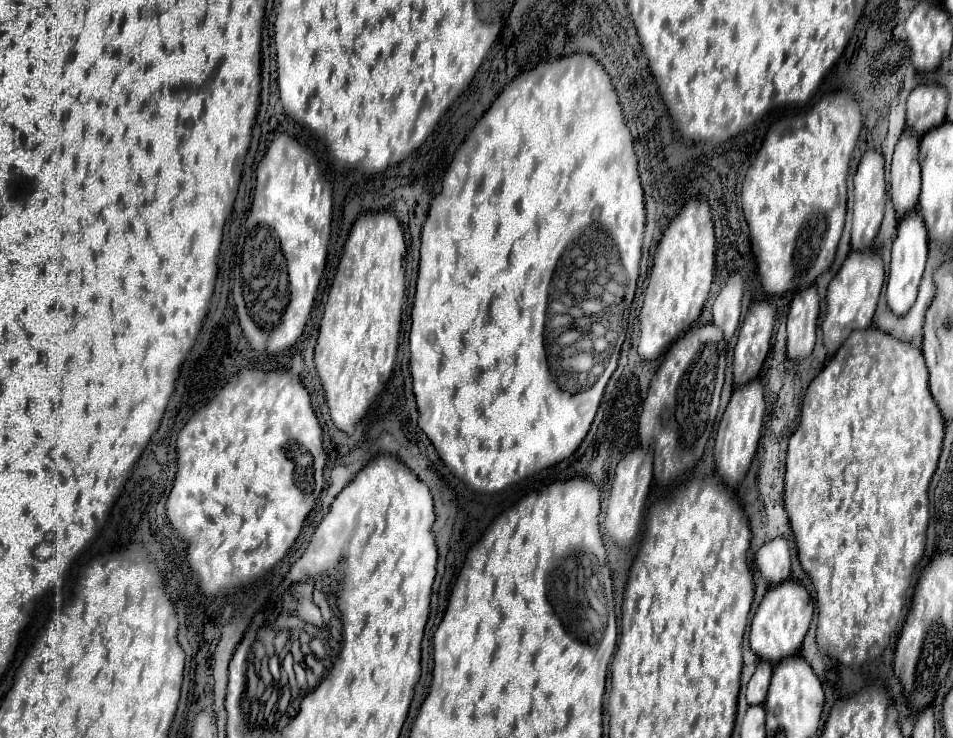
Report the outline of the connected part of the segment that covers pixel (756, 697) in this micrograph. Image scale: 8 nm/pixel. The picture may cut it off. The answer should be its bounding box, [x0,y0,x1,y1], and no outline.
[746,661,772,705]

